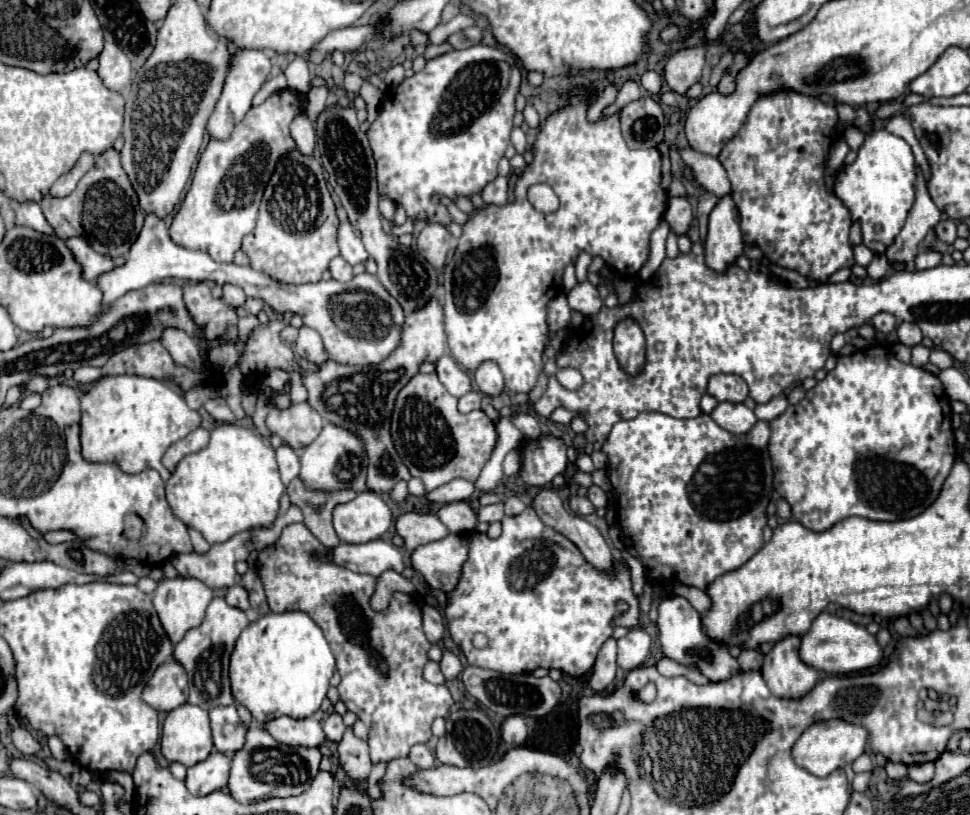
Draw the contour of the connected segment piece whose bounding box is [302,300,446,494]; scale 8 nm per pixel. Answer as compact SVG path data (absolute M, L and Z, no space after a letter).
M436 300L428 304L428 308L420 308L420 312L412 312L406 316L402 326L402 342L400 346L380 364L366 366L346 366L334 360L326 360L318 364L318 370L302 370L302 384L308 390L308 404L326 420L332 422L364 442L364 450L368 456L368 490L376 494L388 494L400 480L408 482L412 476L404 462L400 460L392 436L390 436L390 420L394 412L394 402L398 392L418 374L422 362L436 362L446 352L446 334L442 308Z

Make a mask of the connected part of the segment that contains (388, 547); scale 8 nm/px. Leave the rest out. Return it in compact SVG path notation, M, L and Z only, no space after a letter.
M372 540L368 544L338 544L328 552L332 564L350 568L352 572L358 574L370 574L370 576L380 576L386 570L404 570L402 554L400 550L390 544L388 540Z

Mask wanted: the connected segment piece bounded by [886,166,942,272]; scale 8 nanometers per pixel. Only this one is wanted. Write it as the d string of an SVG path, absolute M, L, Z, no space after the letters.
M916 166L916 186L914 188L916 188L916 200L914 200L912 210L908 212L908 220L902 232L898 234L896 242L892 244L892 248L888 248L886 252L888 264L904 264L906 272L916 270L914 260L918 256L920 244L924 236L928 234L928 230L932 228L932 224L936 224L936 220L942 218L942 212L936 208L936 204L930 200L926 192L926 178L920 166Z

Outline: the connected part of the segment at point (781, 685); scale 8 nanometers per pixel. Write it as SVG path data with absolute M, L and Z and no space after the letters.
M784 636L764 656L762 676L776 696L796 698L818 682L818 670L800 660L800 636Z

